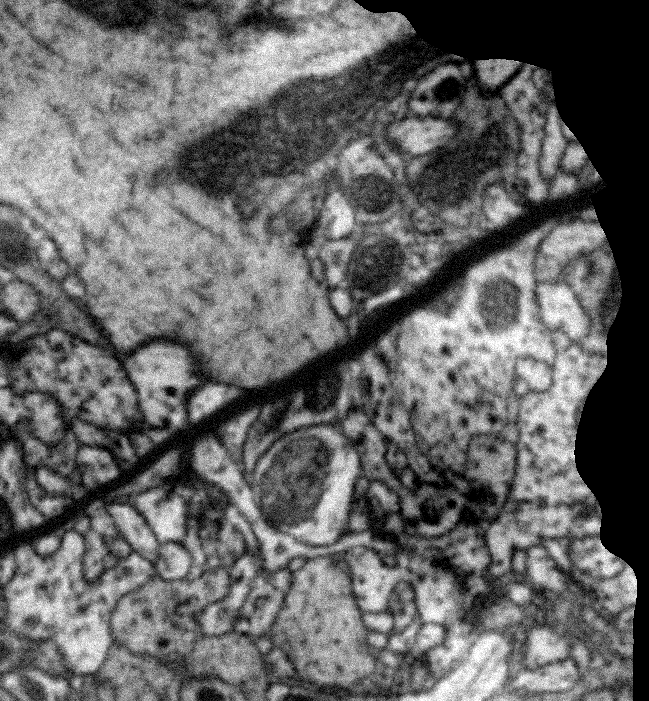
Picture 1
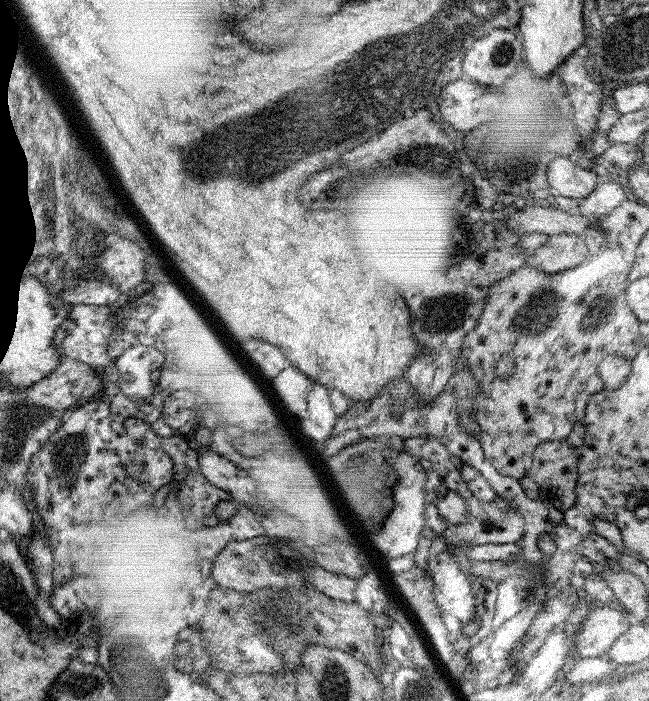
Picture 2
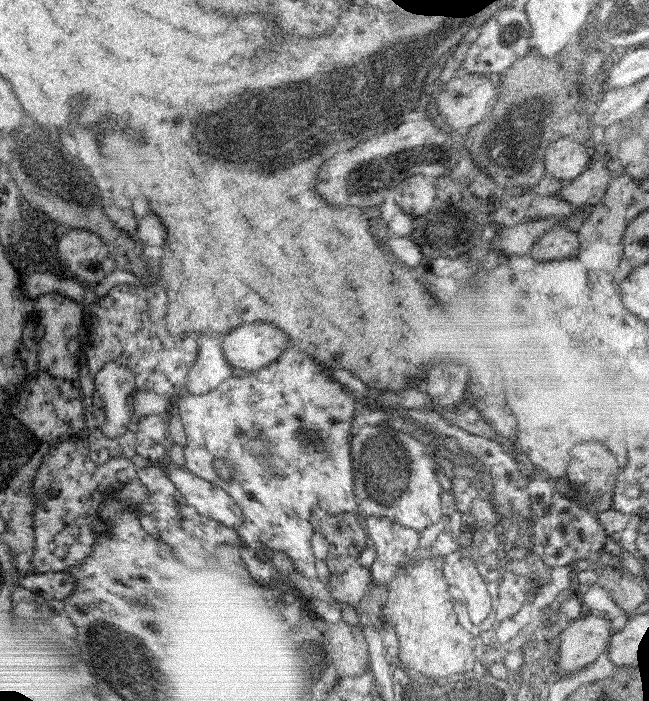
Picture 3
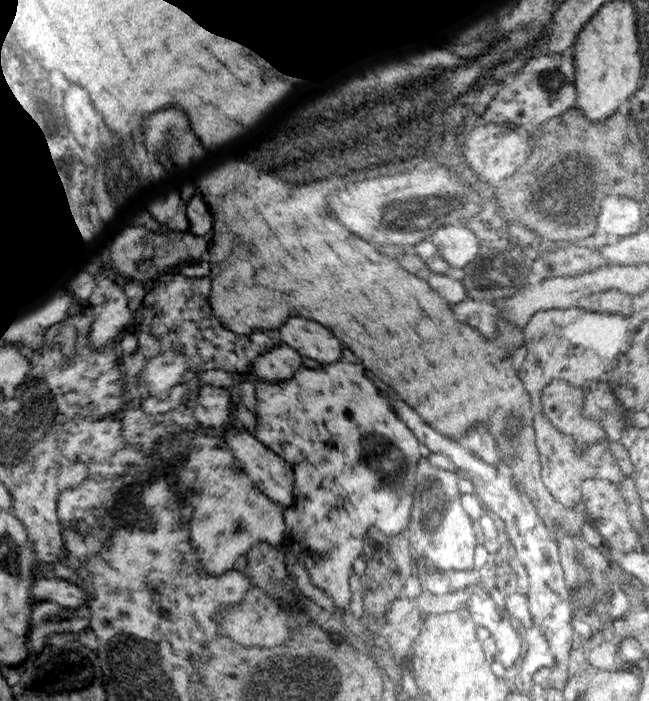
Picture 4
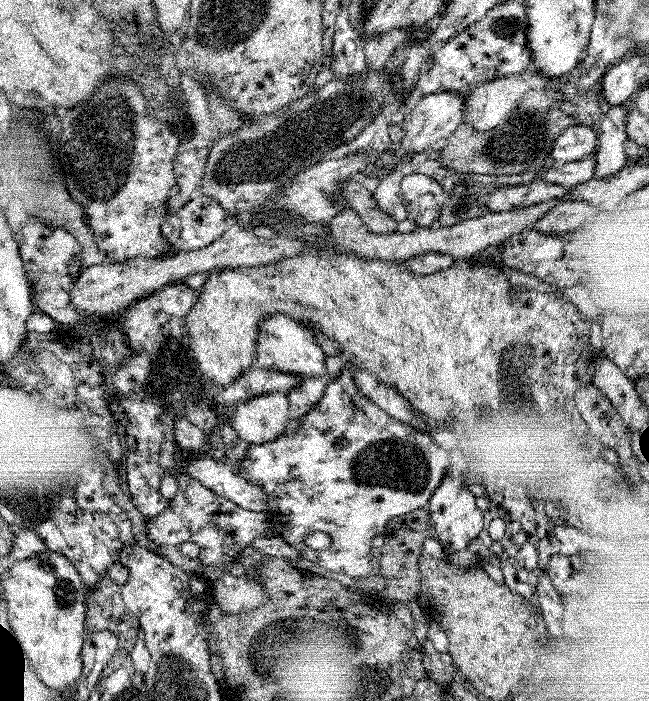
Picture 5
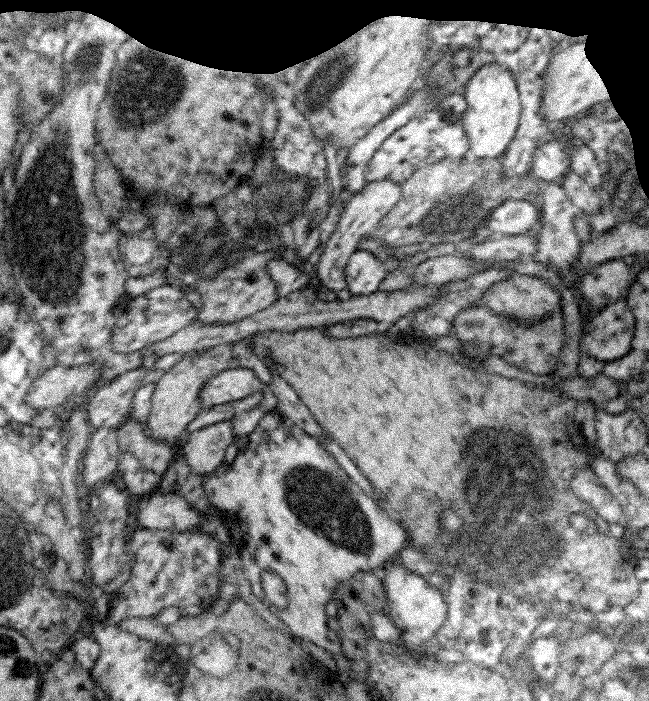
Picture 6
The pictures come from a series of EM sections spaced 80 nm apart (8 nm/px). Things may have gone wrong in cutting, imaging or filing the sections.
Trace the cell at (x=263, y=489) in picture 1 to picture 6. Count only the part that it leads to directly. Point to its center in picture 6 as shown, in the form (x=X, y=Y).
(x=417, y=609)

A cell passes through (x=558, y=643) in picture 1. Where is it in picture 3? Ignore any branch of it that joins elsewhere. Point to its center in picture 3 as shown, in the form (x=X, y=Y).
(x=582, y=642)

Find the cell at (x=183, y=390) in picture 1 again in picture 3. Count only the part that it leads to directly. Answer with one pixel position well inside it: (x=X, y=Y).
(x=209, y=370)

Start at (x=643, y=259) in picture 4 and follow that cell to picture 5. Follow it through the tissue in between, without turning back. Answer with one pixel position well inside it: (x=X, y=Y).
(x=577, y=172)

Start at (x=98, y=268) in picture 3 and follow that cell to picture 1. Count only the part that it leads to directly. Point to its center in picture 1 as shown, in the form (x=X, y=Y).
(x=20, y=299)

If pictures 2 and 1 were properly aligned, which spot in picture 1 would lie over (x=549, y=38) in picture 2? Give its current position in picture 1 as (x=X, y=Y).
(x=494, y=67)

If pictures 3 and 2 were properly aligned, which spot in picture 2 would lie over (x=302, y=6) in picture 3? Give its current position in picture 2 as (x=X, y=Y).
(x=261, y=31)

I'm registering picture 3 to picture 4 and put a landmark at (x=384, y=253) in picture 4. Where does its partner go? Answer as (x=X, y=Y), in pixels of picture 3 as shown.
(x=345, y=220)

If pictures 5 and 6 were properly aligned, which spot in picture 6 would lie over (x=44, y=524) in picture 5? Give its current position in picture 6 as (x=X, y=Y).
(x=7, y=613)

